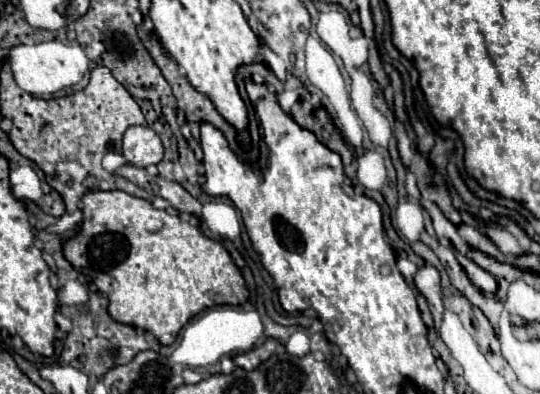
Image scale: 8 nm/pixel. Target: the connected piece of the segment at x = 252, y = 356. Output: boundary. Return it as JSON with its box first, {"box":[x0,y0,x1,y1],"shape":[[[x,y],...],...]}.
{"box":[234,338,278,370],"shape":[[[266,338],[266,342],[260,344],[260,346],[256,346],[254,350],[234,356],[234,362],[236,362],[236,366],[240,366],[244,370],[254,370],[254,368],[258,368],[264,360],[268,360],[274,354],[276,344],[278,342],[274,338]]]}

